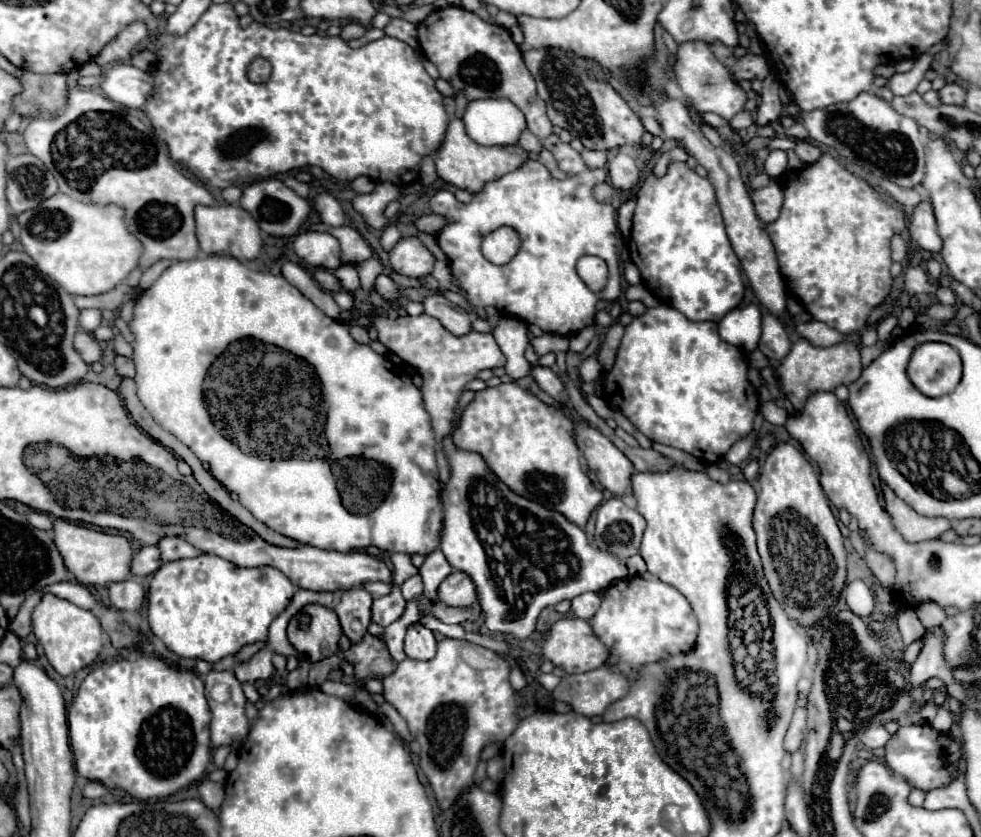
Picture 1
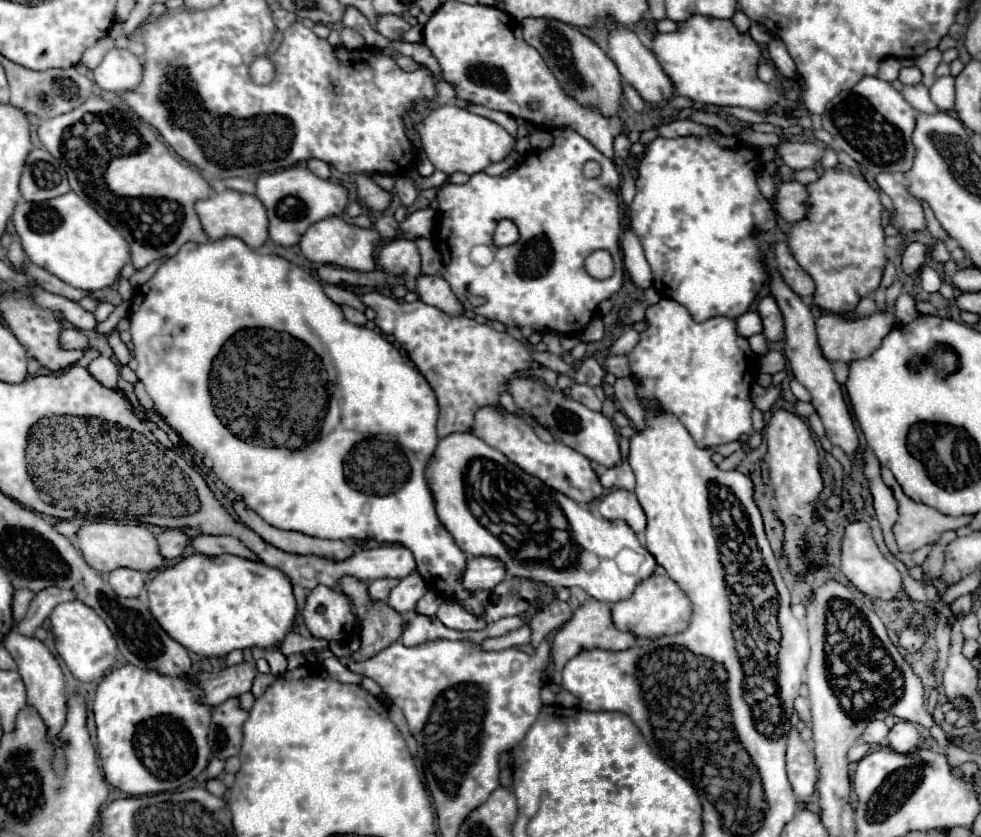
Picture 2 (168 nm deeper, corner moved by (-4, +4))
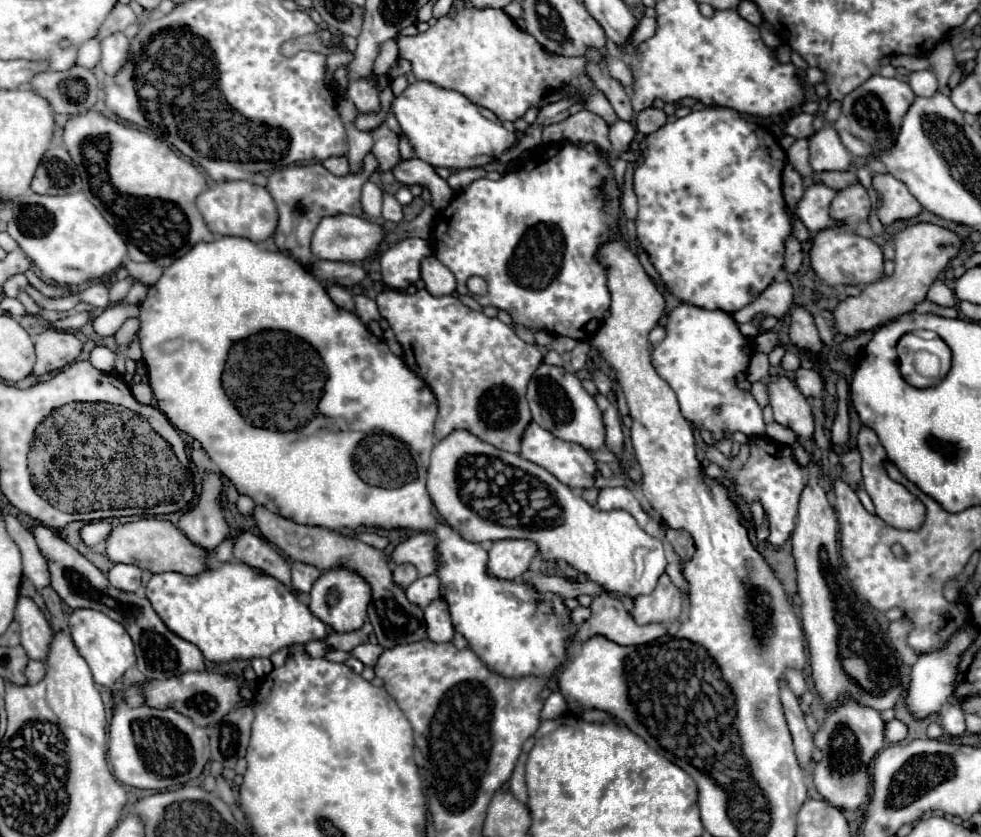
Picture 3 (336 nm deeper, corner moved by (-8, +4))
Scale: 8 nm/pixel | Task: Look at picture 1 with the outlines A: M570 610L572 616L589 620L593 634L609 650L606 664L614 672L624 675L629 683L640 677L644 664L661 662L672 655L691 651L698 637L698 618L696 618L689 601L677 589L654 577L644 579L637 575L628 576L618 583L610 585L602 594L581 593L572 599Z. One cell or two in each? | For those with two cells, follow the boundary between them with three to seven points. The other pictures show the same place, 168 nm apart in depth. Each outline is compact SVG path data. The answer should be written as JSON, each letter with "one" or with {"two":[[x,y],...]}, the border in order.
{"A":{"two":[[600,594],[598,609],[590,617],[590,620]]}}

